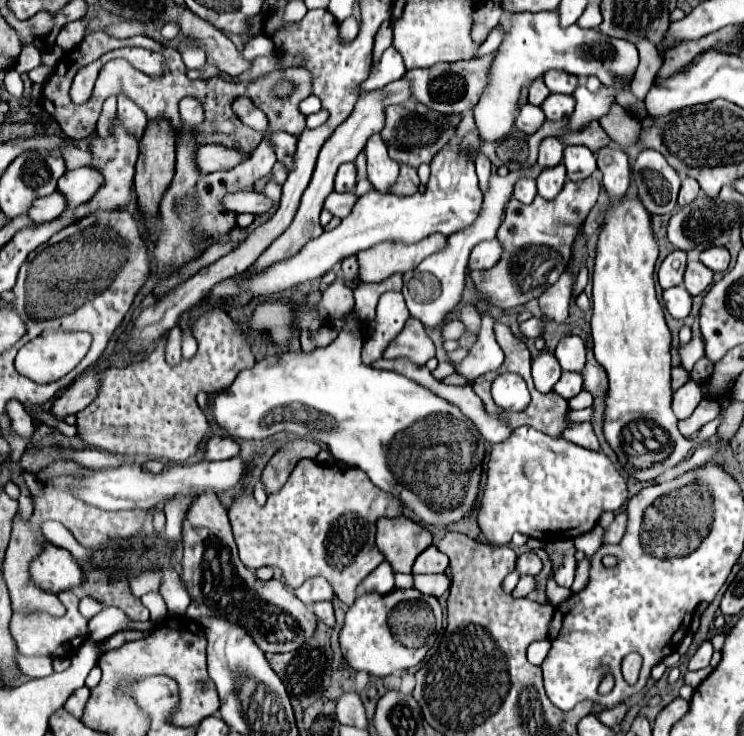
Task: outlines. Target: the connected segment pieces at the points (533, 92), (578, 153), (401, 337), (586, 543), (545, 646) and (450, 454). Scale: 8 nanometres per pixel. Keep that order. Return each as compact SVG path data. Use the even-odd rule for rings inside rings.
M536 78L536 80L530 84L530 88L528 88L528 102L534 104L534 106L540 106L542 100L546 100L548 94L550 94L550 90L546 88L544 80L542 80L542 78Z
M566 146L562 162L568 170L568 180L584 180L596 170L596 156L586 146Z
M410 318L404 330L384 350L384 358L408 358L416 366L424 366L434 356L434 342L426 334L420 320Z
M594 526L590 534L574 538L574 546L578 550L582 550L586 556L592 556L602 544L604 544L604 528L602 526Z
M536 640L528 646L528 662L540 666L544 662L544 658L548 656L550 650L550 640Z
M350 312L344 320L342 332L326 348L310 354L286 352L280 358L268 358L256 362L250 370L242 370L232 386L212 396L210 412L214 422L224 428L228 436L242 440L264 440L282 430L294 432L302 438L310 436L316 442L324 442L336 460L366 472L372 484L396 496L404 508L412 512L414 520L432 526L458 524L472 514L480 492L484 454L480 454L482 440L478 428L460 412L458 406L418 382L390 370L364 366L358 348L358 342L364 342L364 338L358 336L362 320L356 312ZM418 422L422 422L422 432L410 432L410 446L406 446L406 430Z

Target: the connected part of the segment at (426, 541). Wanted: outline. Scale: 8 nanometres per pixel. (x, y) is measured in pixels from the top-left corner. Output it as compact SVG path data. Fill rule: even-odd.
M404 516L382 518L376 526L376 546L384 554L384 560L394 572L412 574L412 564L432 544L432 534Z

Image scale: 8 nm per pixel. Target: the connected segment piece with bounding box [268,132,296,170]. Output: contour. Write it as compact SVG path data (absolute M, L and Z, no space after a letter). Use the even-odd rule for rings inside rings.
M286 132L268 134L268 138L274 144L274 150L276 150L278 160L282 160L286 164L286 168L290 170L292 168L292 154L296 150L296 138L292 134L286 134Z

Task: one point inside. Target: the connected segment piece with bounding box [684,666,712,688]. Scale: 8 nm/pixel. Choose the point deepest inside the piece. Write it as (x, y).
(693, 678)

